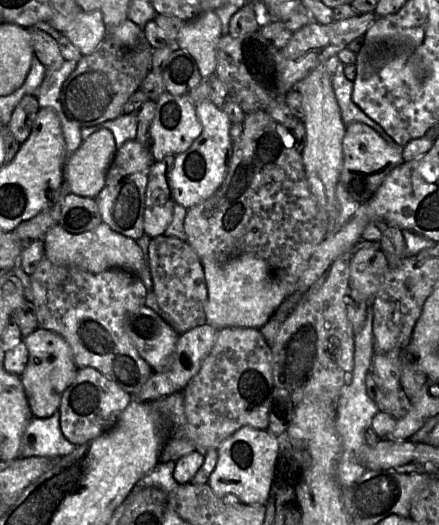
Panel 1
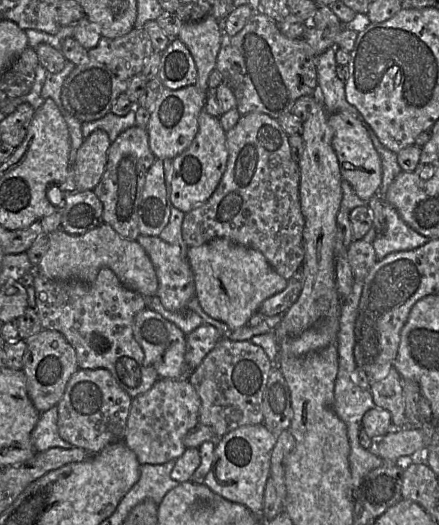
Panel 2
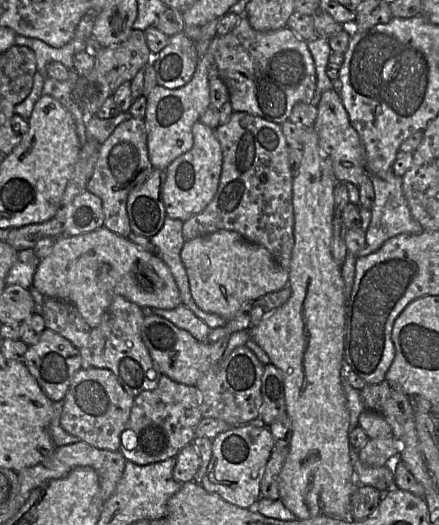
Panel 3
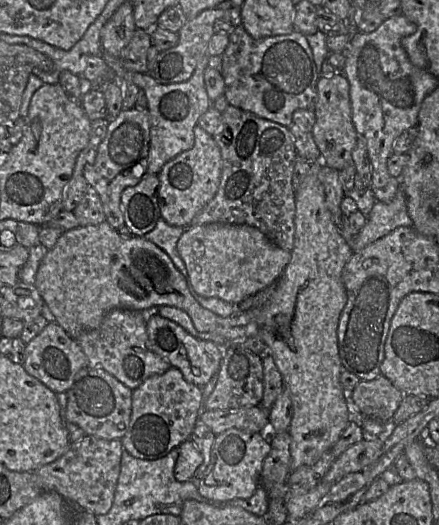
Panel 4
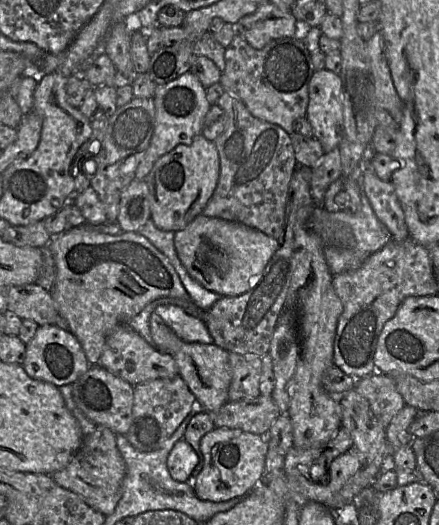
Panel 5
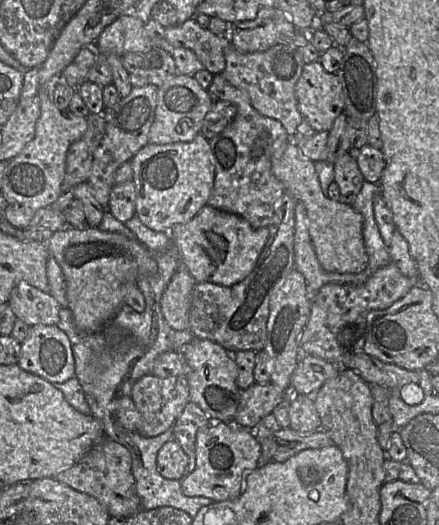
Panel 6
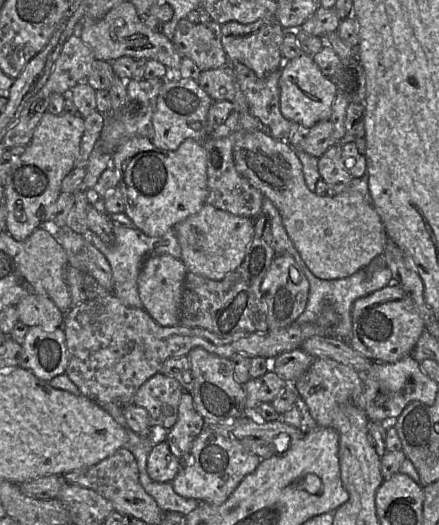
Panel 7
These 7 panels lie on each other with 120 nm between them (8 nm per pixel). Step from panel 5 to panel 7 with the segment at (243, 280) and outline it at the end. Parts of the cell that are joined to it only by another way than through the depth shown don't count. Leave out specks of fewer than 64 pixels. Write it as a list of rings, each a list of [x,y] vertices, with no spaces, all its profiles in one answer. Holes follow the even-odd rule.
[[[205,204],[195,215],[174,227],[187,270],[211,280],[222,280],[244,260],[254,236],[254,219],[236,216]]]

